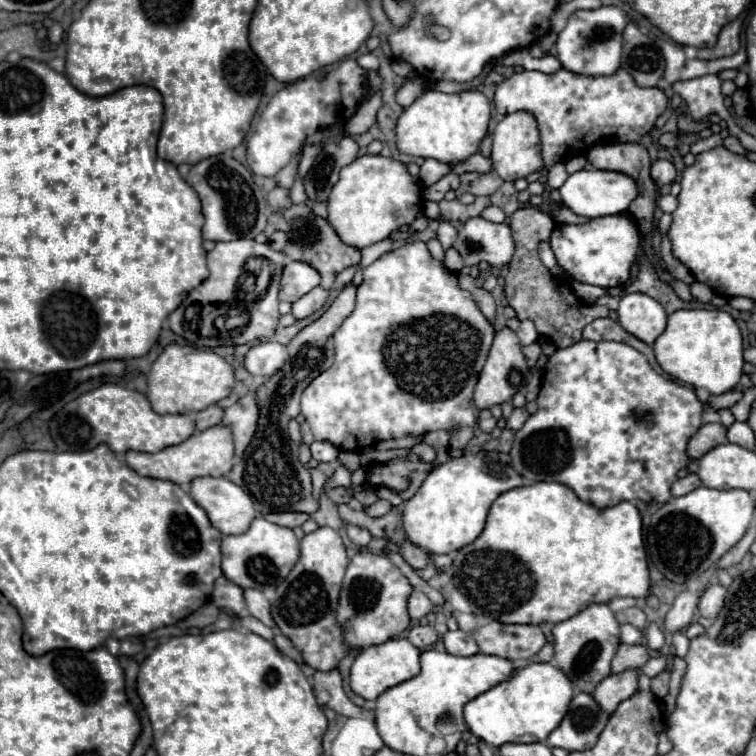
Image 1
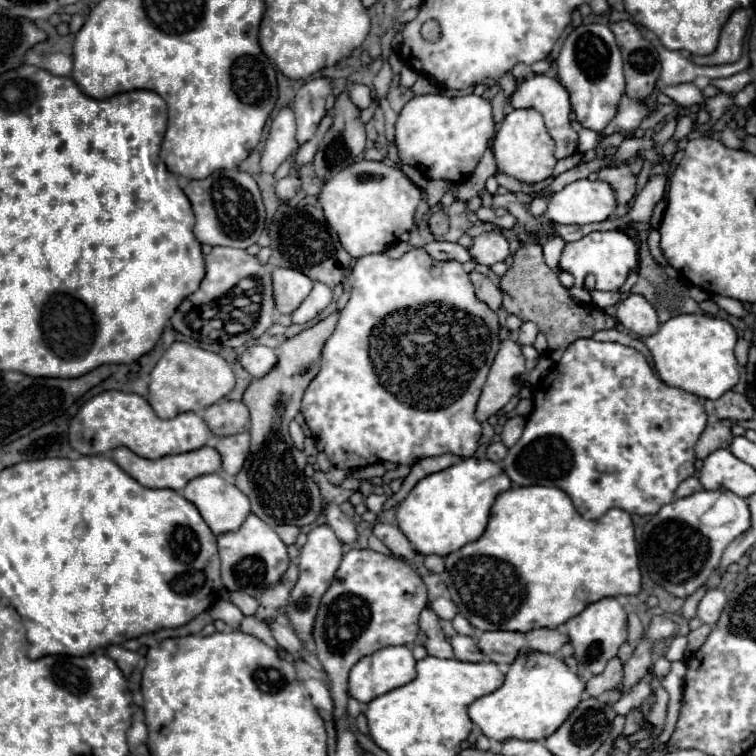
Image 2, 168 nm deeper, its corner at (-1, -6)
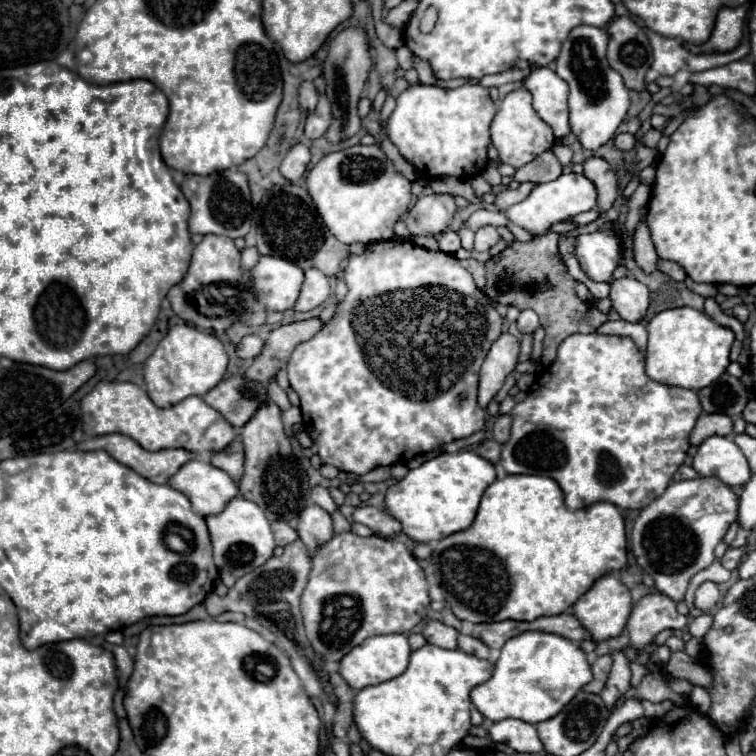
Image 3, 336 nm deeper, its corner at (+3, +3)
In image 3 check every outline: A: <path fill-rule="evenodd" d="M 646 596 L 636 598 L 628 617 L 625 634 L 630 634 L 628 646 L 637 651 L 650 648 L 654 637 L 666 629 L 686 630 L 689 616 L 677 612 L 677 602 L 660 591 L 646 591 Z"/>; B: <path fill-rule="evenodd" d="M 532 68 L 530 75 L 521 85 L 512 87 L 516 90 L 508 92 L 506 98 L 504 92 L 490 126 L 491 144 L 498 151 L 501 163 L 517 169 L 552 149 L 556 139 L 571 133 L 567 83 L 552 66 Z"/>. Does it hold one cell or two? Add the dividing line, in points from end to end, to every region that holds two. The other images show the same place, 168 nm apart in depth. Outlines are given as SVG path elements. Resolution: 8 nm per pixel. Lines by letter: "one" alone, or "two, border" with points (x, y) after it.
A: one
B: two, border (520, 85), (531, 93), (533, 110), (557, 138)

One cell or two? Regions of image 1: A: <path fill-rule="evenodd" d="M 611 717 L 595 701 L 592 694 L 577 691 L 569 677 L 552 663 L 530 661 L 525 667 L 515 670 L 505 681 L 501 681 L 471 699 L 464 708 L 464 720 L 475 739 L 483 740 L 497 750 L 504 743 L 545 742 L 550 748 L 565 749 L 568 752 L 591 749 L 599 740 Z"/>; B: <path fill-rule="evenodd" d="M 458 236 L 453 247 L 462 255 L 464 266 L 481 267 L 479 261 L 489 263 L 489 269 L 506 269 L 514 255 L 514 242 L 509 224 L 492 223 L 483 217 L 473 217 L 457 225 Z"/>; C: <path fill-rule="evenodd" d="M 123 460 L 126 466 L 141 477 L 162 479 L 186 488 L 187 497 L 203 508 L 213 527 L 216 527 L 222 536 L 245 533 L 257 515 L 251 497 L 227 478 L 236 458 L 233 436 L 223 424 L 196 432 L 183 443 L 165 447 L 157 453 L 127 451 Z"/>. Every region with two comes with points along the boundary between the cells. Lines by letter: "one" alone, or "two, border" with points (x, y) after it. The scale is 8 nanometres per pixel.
A: two, border (575, 691), (564, 716), (544, 741)
B: one
C: two, border (226, 477), (224, 475), (197, 476), (186, 488)

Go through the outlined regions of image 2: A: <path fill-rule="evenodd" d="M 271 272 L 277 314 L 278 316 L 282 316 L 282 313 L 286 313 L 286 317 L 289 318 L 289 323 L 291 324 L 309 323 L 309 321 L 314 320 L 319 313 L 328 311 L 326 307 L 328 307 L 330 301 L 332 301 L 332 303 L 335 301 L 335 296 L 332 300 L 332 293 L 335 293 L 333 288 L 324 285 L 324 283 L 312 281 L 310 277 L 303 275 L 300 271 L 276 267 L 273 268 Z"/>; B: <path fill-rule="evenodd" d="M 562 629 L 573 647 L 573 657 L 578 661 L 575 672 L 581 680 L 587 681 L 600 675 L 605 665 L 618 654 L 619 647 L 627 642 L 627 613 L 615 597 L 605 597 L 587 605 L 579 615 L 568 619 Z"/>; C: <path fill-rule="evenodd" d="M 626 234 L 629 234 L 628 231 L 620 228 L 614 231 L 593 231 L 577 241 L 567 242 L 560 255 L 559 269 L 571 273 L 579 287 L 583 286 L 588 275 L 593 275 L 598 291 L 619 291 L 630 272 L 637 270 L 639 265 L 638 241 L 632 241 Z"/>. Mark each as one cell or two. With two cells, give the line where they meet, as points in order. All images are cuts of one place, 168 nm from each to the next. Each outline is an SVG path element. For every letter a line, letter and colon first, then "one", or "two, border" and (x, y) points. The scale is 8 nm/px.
A: two, border (315, 282), (311, 291), (290, 314), (289, 318)
B: one
C: one

